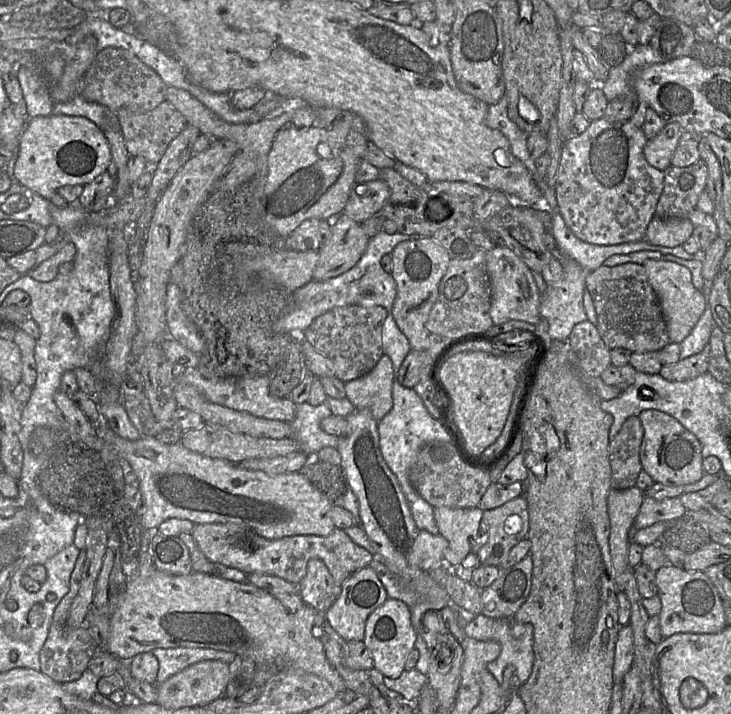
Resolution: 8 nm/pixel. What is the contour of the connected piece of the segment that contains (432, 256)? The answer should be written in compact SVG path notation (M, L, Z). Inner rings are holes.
M429 237L402 241L391 253L391 275L396 283L397 294L392 307L396 324L407 337L411 349L423 351L429 349L429 332L425 327L430 311L438 297L439 284L445 275L450 257L438 242Z

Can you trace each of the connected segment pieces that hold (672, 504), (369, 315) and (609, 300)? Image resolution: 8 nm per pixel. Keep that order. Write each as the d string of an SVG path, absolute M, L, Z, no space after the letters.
M644 497L633 528L629 531L630 539L635 531L663 521L673 521L687 513L679 497L655 499Z
M380 306L337 307L319 316L304 332L303 341L327 356L335 366L336 378L347 383L370 372L383 356L382 329L386 317L387 310Z
M642 264L602 265L586 277L586 290L595 307L595 326L609 349L622 348L632 353L643 353L659 351L670 343L659 299Z

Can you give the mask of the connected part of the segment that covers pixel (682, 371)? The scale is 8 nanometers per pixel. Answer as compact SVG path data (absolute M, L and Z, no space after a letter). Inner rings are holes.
M709 344L698 354L680 359L674 364L663 365L659 375L668 381L686 381L700 376L708 371Z

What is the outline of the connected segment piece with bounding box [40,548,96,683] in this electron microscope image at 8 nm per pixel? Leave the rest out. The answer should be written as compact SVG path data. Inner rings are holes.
M86 548L79 551L70 576L69 591L55 608L47 639L40 651L40 671L59 683L78 680L83 672L88 669L89 661L96 647L86 623L77 628L70 628L68 626L70 607L79 590L85 561Z

